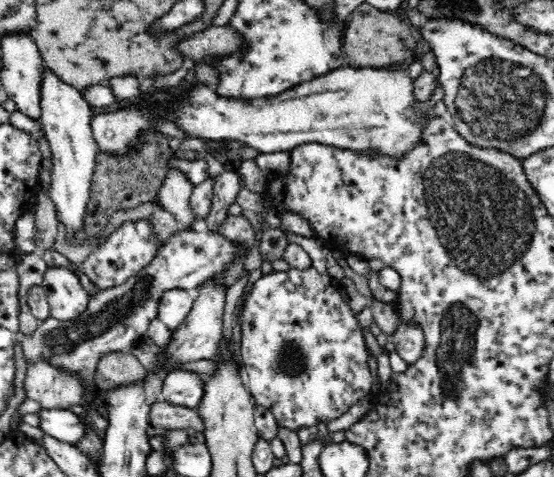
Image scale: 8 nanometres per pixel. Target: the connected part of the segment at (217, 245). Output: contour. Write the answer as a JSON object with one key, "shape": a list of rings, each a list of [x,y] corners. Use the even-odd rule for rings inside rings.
{"shape":[[[205,228],[185,230],[172,235],[172,239],[165,245],[159,247],[159,251],[144,270],[138,271],[137,275],[125,280],[125,283],[109,289],[98,290],[94,296],[89,296],[88,305],[76,318],[67,322],[57,320],[53,316],[44,319],[31,332],[20,335],[18,343],[18,356],[25,358],[28,366],[34,365],[39,359],[46,359],[47,363],[59,368],[61,372],[73,374],[80,383],[84,381],[84,387],[93,387],[96,364],[103,354],[109,352],[126,351],[136,337],[145,335],[149,323],[158,317],[158,300],[167,290],[181,288],[196,291],[206,281],[209,281],[215,273],[223,271],[233,259],[241,257],[241,246],[235,242],[228,241],[218,233],[209,232]]]}

